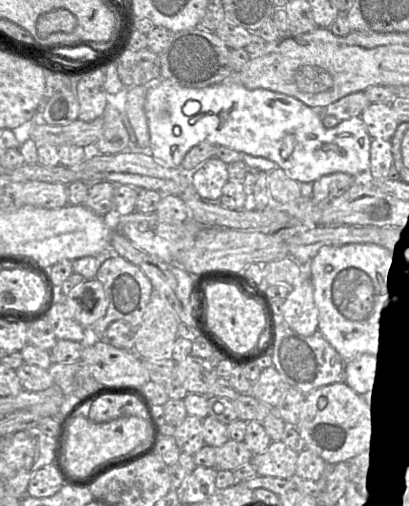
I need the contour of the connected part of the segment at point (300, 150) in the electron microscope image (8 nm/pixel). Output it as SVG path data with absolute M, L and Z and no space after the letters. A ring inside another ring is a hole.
M160 79L148 87L144 110L150 133L149 153L170 168L180 168L184 157L194 146L209 143L228 147L243 155L269 159L299 183L313 183L333 173L346 173L356 180L369 180L372 138L360 117L342 120L337 126L326 128L322 123L322 111L286 94L261 88L247 89L234 79L204 88L187 88L171 80Z

